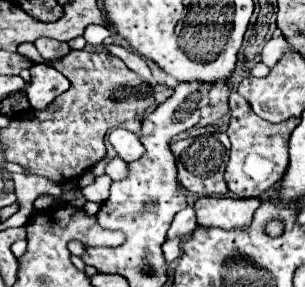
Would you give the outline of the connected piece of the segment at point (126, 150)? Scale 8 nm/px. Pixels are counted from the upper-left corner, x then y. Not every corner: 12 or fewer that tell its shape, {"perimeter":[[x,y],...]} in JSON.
{"perimeter":[[116,128],[110,142],[118,156],[134,162],[144,154],[140,134]]}

